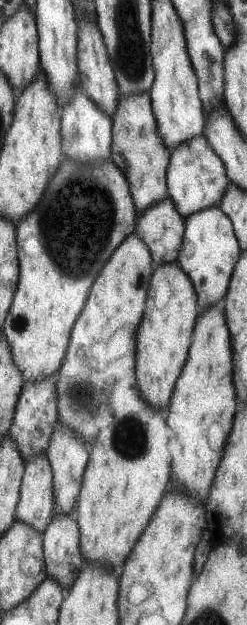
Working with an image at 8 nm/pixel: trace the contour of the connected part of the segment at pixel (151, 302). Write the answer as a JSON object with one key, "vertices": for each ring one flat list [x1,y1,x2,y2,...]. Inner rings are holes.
{"vertices":[[177,262,153,264,142,318,134,335,134,374,136,384,141,397,153,407,163,406,163,408,167,409,169,394,173,391,175,380,178,378,187,359,192,329,199,314,199,307,196,301,197,296,192,283]]}

